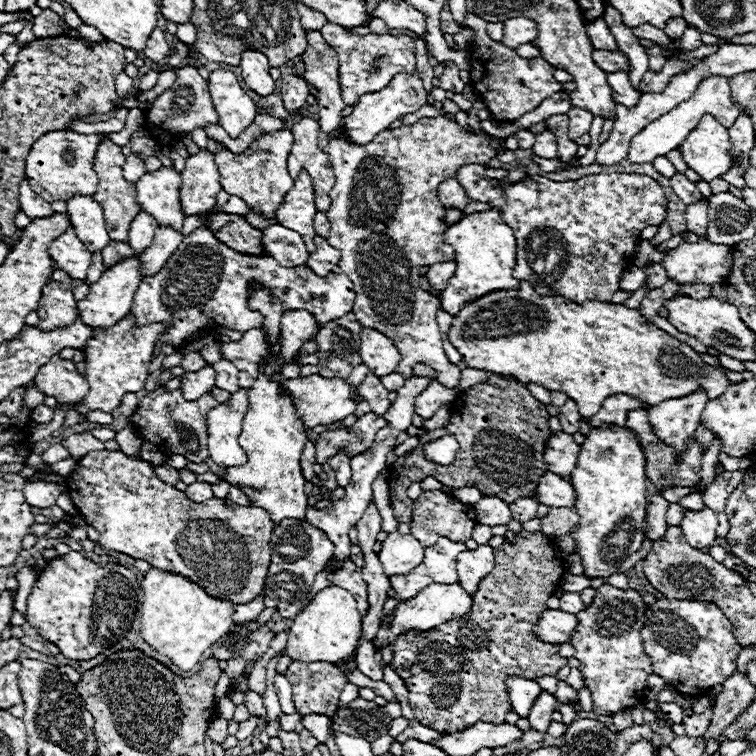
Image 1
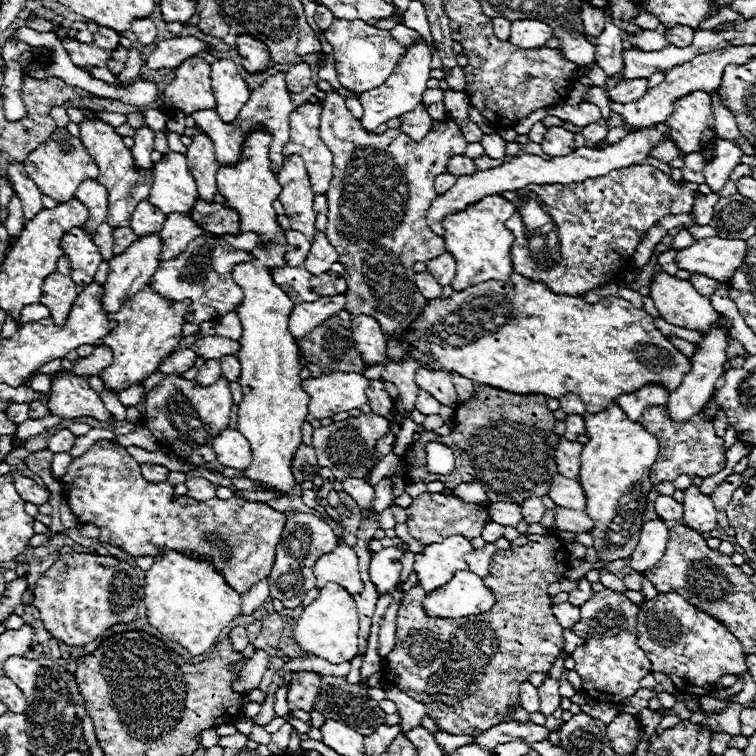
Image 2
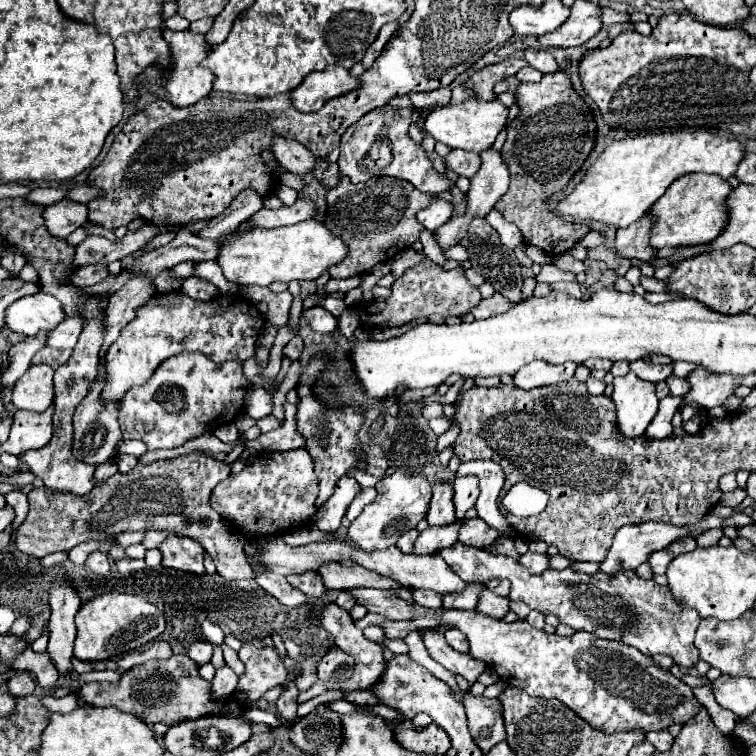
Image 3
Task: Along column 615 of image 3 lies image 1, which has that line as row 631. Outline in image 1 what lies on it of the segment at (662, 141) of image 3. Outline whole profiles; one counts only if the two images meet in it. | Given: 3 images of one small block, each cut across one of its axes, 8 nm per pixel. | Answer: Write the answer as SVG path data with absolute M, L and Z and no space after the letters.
M150 568L144 574L141 588L144 590L139 609L142 636L154 650L170 656L180 670L192 670L204 658L204 652L234 626L234 604L206 594L204 588L186 576Z

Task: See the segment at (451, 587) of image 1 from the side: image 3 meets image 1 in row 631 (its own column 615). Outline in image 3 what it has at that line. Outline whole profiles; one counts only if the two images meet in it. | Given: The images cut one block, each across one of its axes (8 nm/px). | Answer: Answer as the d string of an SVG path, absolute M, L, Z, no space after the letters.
M634 372L614 378L612 400L616 404L616 426L628 438L642 436L658 412L654 384L640 380Z

